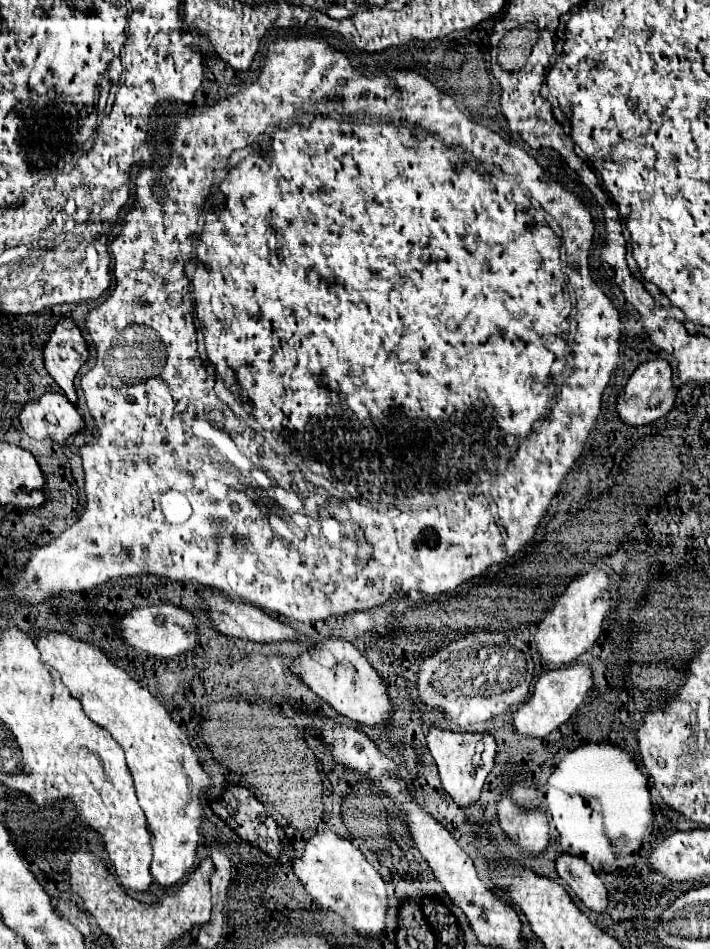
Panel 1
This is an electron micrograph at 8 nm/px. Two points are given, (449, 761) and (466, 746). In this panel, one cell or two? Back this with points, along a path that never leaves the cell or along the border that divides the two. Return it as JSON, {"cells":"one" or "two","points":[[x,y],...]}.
{"cells":"one","points":[[461,758]]}

